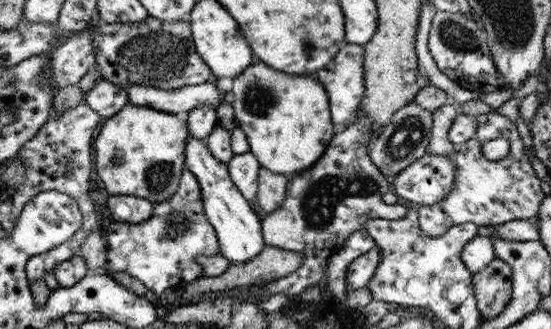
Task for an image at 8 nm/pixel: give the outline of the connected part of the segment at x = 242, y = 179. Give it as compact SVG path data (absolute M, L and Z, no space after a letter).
M249 151L234 154L227 166L233 184L241 191L241 194L247 201L255 199L258 191L258 174L261 168L255 155Z

